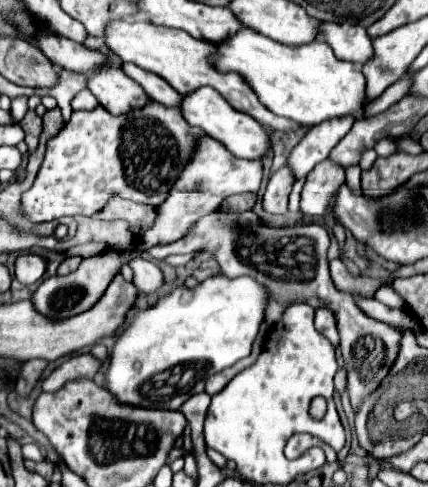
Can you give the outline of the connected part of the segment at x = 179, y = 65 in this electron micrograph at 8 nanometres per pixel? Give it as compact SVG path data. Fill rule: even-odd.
M112 20L104 28L104 42L110 48L110 52L116 54L122 62L132 62L132 64L136 64L148 72L158 74L180 94L184 94L188 90L196 90L200 86L212 86L228 100L230 106L234 106L236 110L240 110L244 114L250 114L262 126L268 126L274 130L300 128L298 122L292 122L288 118L280 118L280 116L272 114L268 108L264 108L260 104L260 100L256 98L256 94L252 94L248 90L248 86L244 86L244 80L238 74L220 74L218 70L214 70L212 64L208 62L208 56L214 54L214 46L210 42L192 38L184 30L154 26L154 24L142 22L142 20Z

